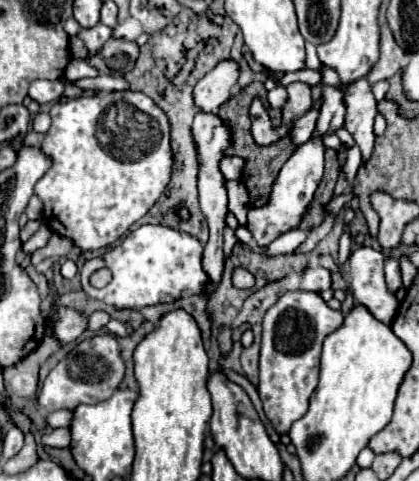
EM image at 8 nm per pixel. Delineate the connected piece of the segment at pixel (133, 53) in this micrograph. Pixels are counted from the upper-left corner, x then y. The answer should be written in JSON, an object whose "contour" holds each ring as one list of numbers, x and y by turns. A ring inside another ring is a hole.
{"contour":[[111,37,105,43,105,47,89,59,89,65,93,65,99,73,121,77,135,67,137,57,139,57,139,45,137,43]]}

